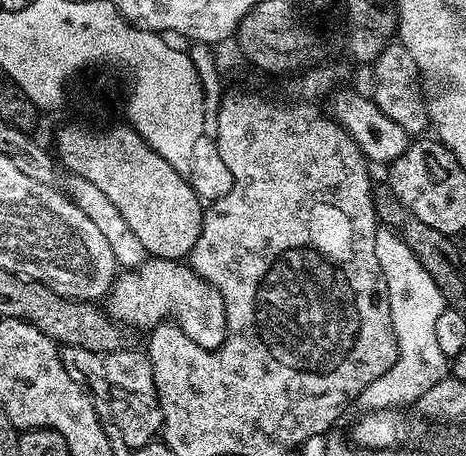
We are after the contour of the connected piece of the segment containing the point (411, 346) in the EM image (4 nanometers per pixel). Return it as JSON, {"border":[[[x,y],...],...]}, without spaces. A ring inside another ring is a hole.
{"border":[[[377,229],[376,251],[378,252],[378,264],[382,268],[382,276],[386,280],[386,288],[390,296],[390,320],[394,320],[394,336],[398,340],[400,357],[392,365],[390,372],[386,372],[378,380],[374,380],[374,384],[370,384],[361,392],[358,406],[361,406],[359,409],[364,412],[400,410],[405,408],[404,406],[411,407],[423,394],[430,392],[430,388],[434,388],[434,384],[438,384],[450,374],[450,359],[442,352],[434,329],[434,324],[438,324],[438,316],[442,316],[442,312],[446,309],[444,298],[435,286],[434,280],[430,278],[428,272],[423,270],[422,264],[415,258],[414,252],[407,247],[395,229]]]}

